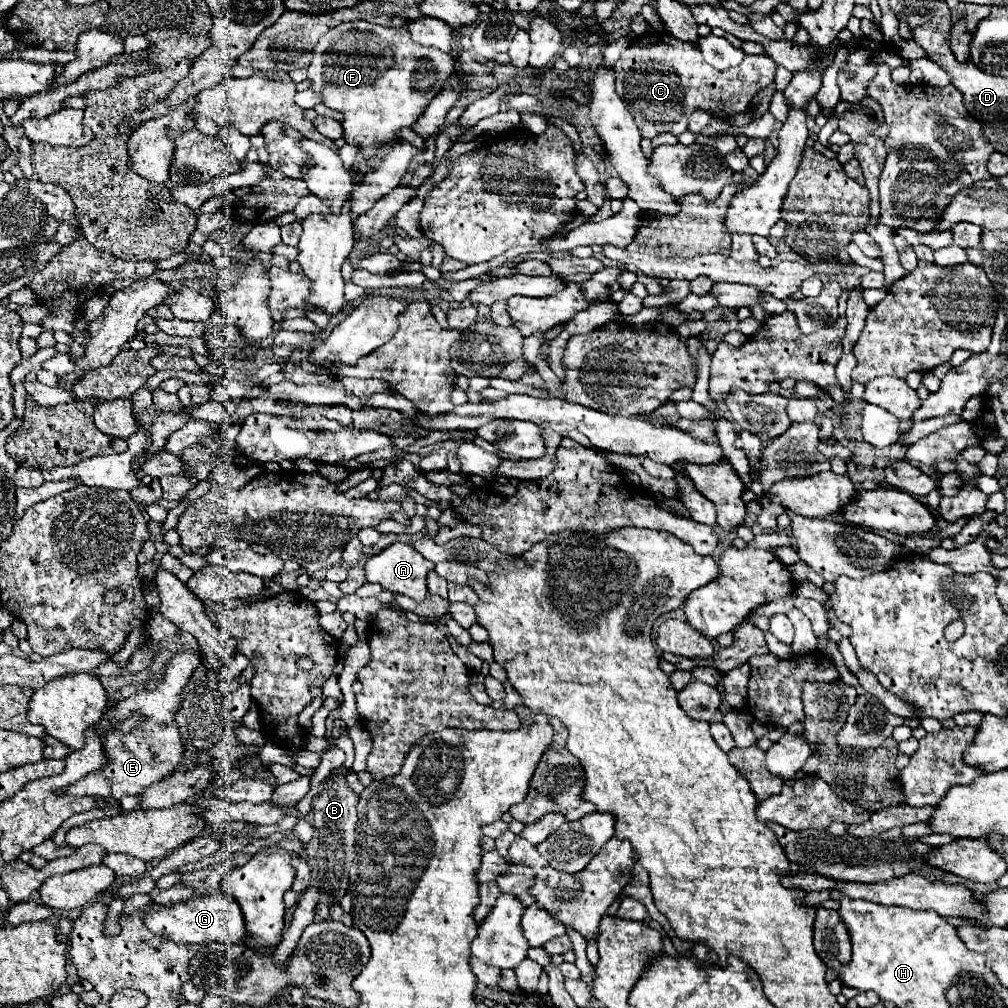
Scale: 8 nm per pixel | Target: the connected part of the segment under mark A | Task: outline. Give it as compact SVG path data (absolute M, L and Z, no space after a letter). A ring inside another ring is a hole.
M393 543L387 549L383 549L379 555L373 555L373 557L367 559L367 563L365 563L365 579L369 583L379 583L383 589L389 589L393 593L407 595L407 597L411 597L411 599L415 599L419 603L427 595L427 573L433 567L435 565L431 561L427 561L411 545L407 545L407 543Z

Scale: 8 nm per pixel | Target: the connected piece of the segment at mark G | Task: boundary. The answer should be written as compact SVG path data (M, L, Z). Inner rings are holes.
M217 893L215 897L191 897L187 901L179 901L173 905L159 905L155 909L149 909L143 913L143 923L147 929L155 935L167 937L175 943L241 943L245 941L245 925L243 925L243 913L231 897Z

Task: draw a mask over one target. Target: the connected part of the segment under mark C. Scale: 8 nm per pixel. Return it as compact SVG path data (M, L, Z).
M657 31L647 35L643 39L643 45L655 45L655 41L665 41L665 47L669 47L669 51L673 47L673 61L669 61L667 69L657 69L655 65L631 69L631 61L619 63L619 67L615 67L617 93L627 103L627 109L633 113L643 139L653 139L659 133L681 135L683 131L687 131L687 121L693 111L705 111L713 117L725 119L737 113L745 113L751 107L753 97L775 77L777 65L767 55L747 55L741 65L717 71L715 67L705 63L699 47L695 49L695 43L669 37L667 31Z

